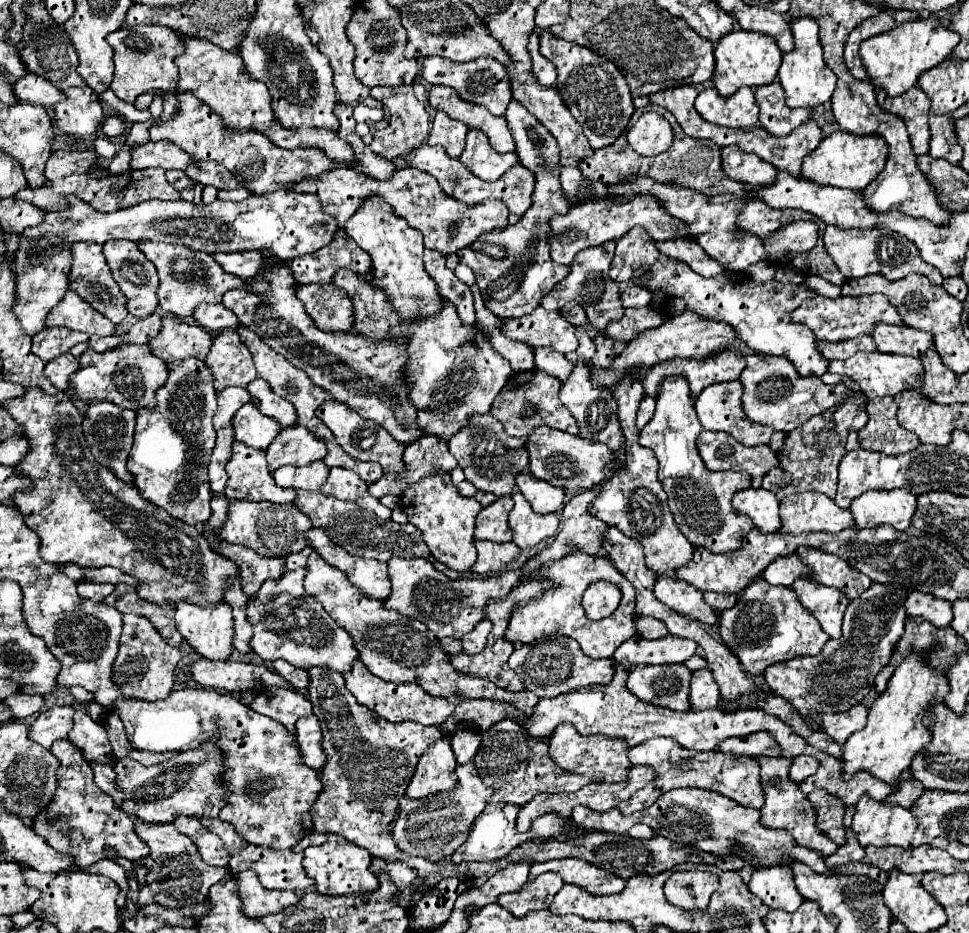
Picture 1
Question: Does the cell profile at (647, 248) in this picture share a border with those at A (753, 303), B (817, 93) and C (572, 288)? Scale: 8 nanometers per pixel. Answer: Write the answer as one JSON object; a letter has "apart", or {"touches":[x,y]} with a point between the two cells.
{"A":{"touches":[654,263]},"B":"apart","C":{"touches":[610,265]}}

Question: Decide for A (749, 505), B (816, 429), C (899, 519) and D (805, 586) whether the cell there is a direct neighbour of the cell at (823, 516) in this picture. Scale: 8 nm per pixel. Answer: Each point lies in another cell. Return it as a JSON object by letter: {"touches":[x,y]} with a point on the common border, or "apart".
{"A":{"touches":[780,515]},"B":{"touches":[809,491]},"C":{"touches":[853,517]},"D":"apart"}

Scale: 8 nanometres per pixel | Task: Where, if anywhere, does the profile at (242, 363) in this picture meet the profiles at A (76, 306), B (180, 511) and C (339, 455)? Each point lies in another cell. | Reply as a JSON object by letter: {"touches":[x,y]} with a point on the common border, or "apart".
{"A":"apart","B":{"touches":[211,375]},"C":{"touches":[248,350]}}

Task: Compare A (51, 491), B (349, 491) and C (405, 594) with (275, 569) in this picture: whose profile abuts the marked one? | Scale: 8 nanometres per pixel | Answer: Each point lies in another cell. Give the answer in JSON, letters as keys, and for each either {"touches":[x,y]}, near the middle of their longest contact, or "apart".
{"A":{"touches":[221,554]},"B":"apart","C":"apart"}

